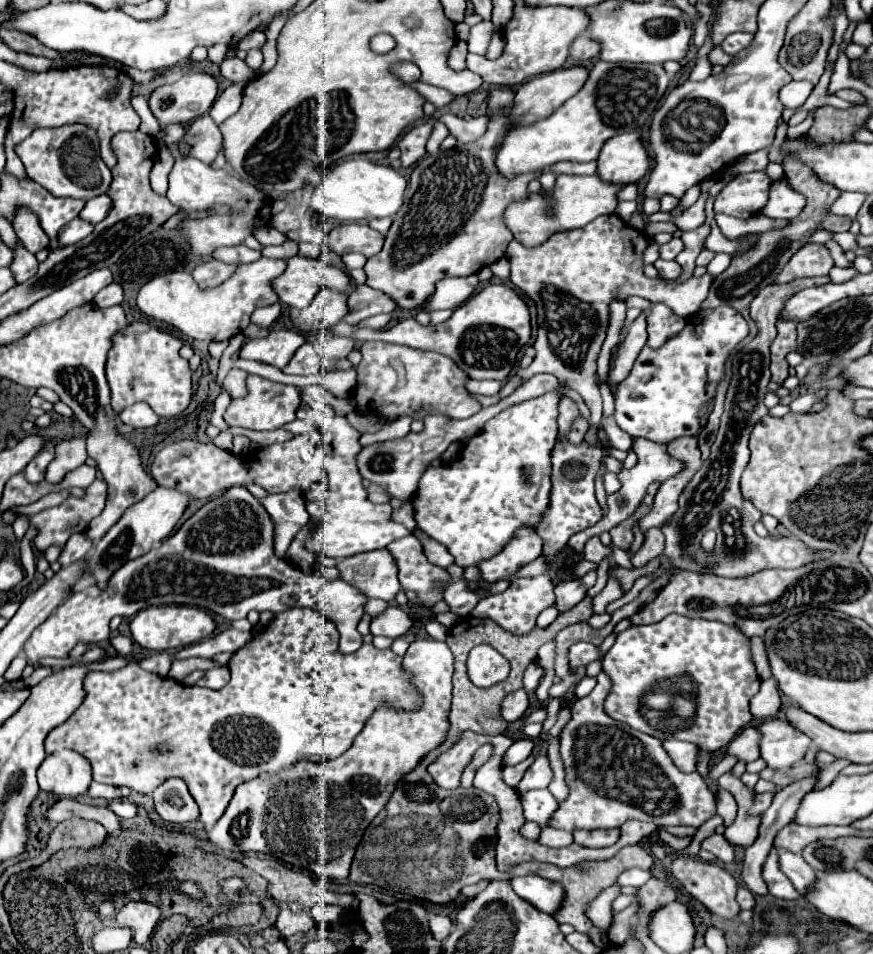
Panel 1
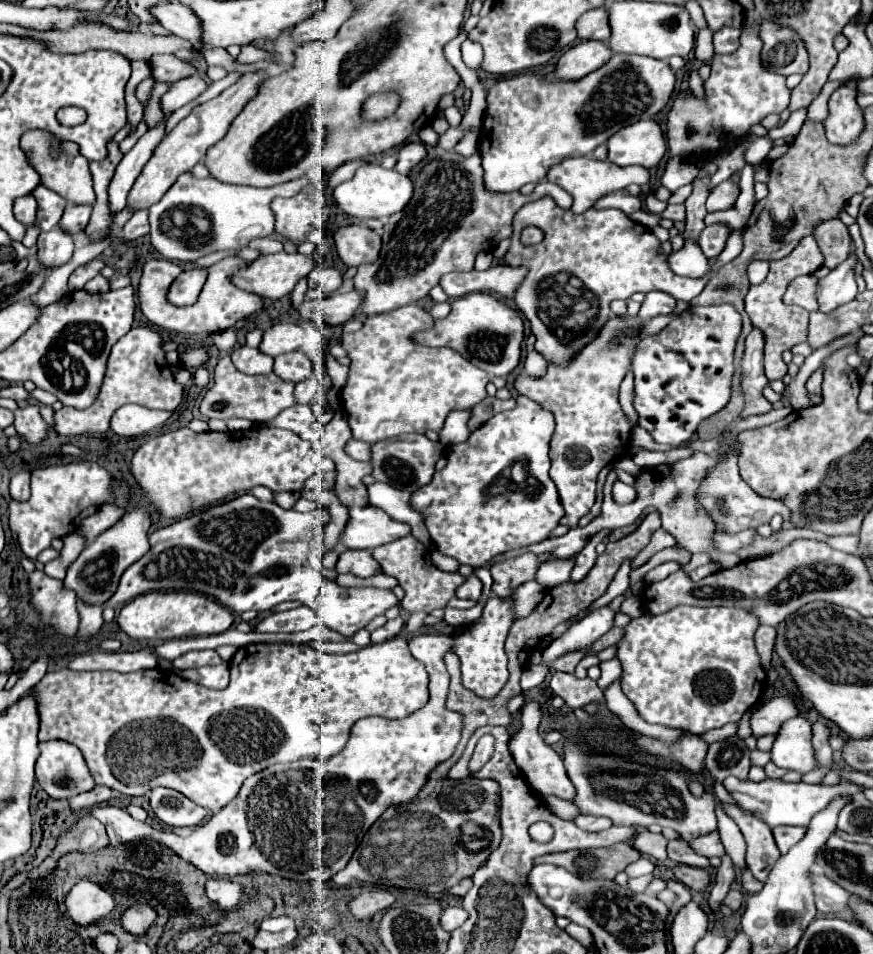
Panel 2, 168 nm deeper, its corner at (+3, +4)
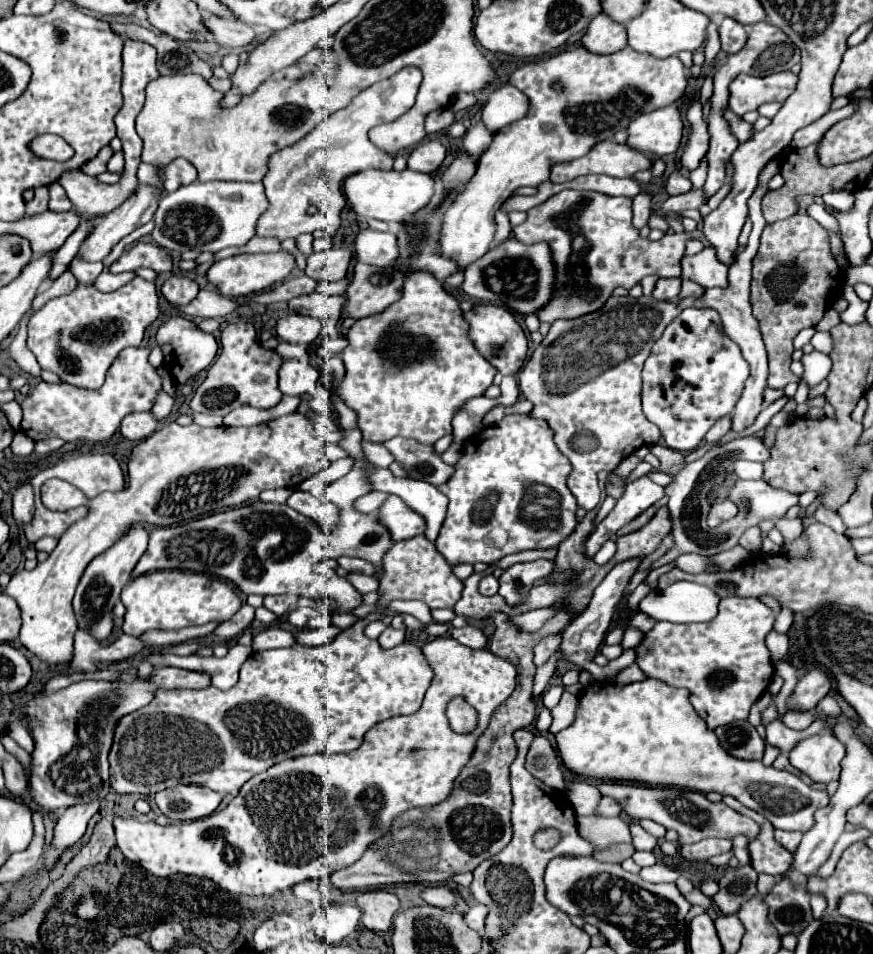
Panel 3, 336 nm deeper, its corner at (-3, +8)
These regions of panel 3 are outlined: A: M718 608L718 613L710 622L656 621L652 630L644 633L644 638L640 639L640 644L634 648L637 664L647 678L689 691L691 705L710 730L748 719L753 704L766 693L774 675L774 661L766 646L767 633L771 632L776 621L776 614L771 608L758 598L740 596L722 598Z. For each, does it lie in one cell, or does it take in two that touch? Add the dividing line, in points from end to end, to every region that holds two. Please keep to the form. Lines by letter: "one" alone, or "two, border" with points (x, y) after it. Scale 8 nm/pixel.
A: one

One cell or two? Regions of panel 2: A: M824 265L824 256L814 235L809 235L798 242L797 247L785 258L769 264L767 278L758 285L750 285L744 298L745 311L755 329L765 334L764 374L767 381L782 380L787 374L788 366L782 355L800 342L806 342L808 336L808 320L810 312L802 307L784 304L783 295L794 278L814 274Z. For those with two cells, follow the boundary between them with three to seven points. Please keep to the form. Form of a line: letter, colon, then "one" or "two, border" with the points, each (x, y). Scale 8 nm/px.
A: one

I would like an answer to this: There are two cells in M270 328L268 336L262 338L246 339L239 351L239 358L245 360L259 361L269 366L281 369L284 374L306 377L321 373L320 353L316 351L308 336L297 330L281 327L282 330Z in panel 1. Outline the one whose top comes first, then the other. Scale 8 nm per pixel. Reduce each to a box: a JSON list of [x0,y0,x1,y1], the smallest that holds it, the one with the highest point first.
[[239,327,309,369],[281,341,321,377]]

